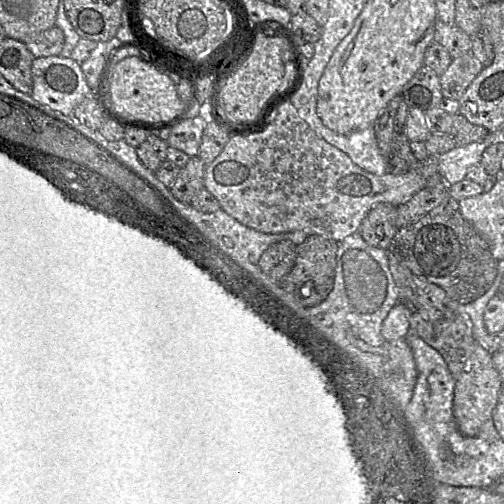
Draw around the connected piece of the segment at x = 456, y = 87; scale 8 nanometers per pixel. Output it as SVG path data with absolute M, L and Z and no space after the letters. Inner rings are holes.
M471 53L454 57L448 69L440 76L444 98L459 101L483 68Z

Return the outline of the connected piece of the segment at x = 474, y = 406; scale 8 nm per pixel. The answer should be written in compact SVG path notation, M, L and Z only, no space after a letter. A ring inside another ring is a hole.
M475 341L472 354L455 380L453 413L457 427L463 435L477 436L483 425L491 421L502 385L501 377L492 361L492 351Z

